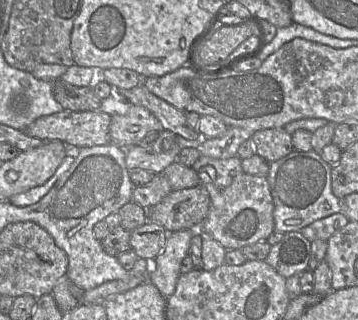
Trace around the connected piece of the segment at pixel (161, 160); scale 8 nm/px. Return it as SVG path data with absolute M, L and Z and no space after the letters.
M162 129L154 143L146 147L137 145L126 149L126 166L129 171L143 169L154 174L162 173L175 162L180 150L177 135Z

